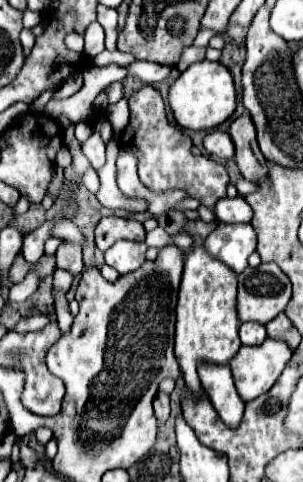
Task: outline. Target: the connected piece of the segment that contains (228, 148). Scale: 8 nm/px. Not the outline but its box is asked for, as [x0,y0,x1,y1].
[204,131,234,161]

